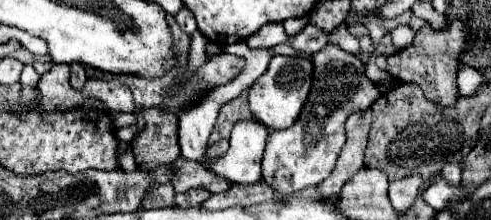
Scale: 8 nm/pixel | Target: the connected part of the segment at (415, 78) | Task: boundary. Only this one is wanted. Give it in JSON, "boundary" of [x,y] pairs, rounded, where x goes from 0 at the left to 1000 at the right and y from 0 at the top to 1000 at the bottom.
{"boundary":[[[923,86],[914,132],[886,141],[878,123],[862,123],[845,150],[845,177],[821,232],[788,259],[788,332],[821,377],[857,386],[866,441],[890,477],[923,477],[935,459],[931,395],[931,305],[939,295],[935,250],[947,232],[947,105],[939,86]]]}

